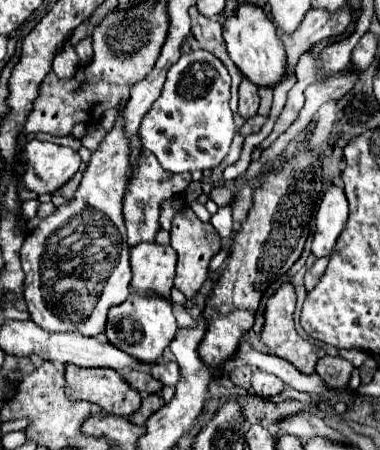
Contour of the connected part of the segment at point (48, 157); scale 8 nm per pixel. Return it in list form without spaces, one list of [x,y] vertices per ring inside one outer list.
[[[32,139],[24,151],[22,151],[22,161],[26,163],[26,171],[24,175],[20,175],[18,179],[34,193],[42,195],[42,193],[54,193],[58,191],[64,183],[68,183],[74,173],[78,171],[80,167],[80,155],[70,149],[70,147],[62,147],[62,145],[56,145],[56,143],[50,143],[50,141],[38,141],[38,139]]]

